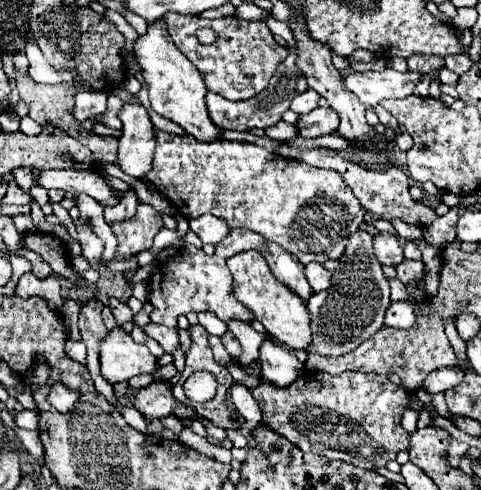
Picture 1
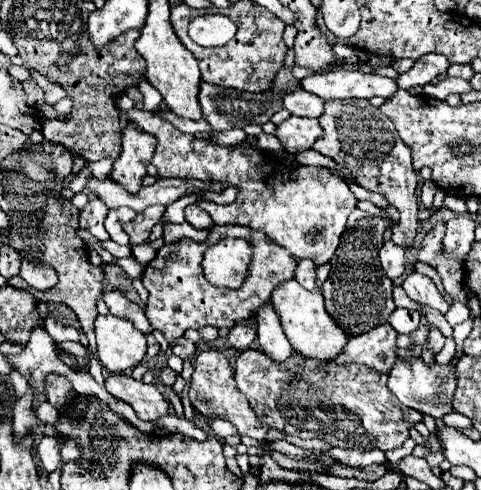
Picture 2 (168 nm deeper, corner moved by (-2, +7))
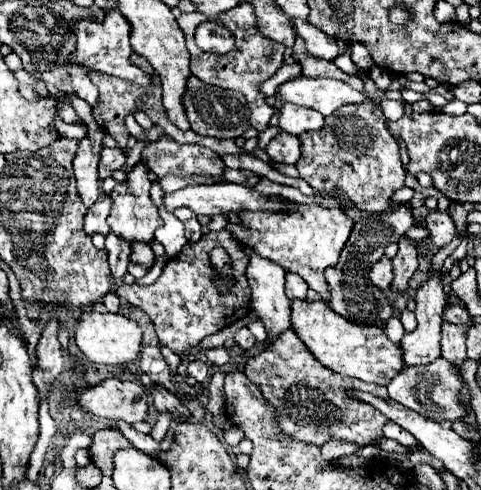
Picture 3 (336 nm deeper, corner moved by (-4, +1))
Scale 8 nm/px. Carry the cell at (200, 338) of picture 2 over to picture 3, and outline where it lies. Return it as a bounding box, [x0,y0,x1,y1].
[203,346,229,366]

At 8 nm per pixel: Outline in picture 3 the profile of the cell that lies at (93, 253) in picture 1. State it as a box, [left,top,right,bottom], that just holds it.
[85,198,111,236]

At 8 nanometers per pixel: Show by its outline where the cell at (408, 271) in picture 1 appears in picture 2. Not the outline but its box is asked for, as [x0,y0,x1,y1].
[403,272,449,314]

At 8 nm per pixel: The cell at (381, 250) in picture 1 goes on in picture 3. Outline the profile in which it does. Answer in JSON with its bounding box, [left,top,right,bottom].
[371,256,393,290]

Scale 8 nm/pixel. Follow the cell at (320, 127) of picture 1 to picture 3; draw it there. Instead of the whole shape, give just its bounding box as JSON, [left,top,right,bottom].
[267,132,301,164]

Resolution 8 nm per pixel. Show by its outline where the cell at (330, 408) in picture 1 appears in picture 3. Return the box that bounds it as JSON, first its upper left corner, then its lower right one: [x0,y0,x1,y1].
[243,330,389,446]

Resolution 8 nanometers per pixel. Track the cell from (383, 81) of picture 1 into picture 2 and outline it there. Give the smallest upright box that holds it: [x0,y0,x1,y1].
[299,68,397,102]

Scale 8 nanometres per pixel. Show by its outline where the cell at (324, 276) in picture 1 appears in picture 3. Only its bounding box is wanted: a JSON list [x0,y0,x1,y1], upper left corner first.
[285,274,307,298]

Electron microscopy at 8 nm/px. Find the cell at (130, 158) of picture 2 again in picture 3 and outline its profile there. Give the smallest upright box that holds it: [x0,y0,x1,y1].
[109,162,161,242]

